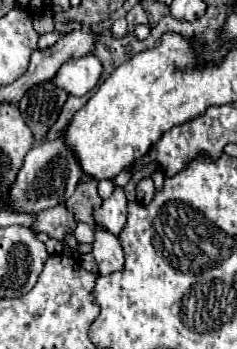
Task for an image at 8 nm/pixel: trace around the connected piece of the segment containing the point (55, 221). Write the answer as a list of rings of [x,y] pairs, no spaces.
[[[56,206],[50,210],[38,212],[38,222],[36,222],[34,230],[46,232],[50,238],[64,240],[66,232],[74,230],[74,224],[76,224],[76,218],[74,218],[72,210],[66,206]]]

